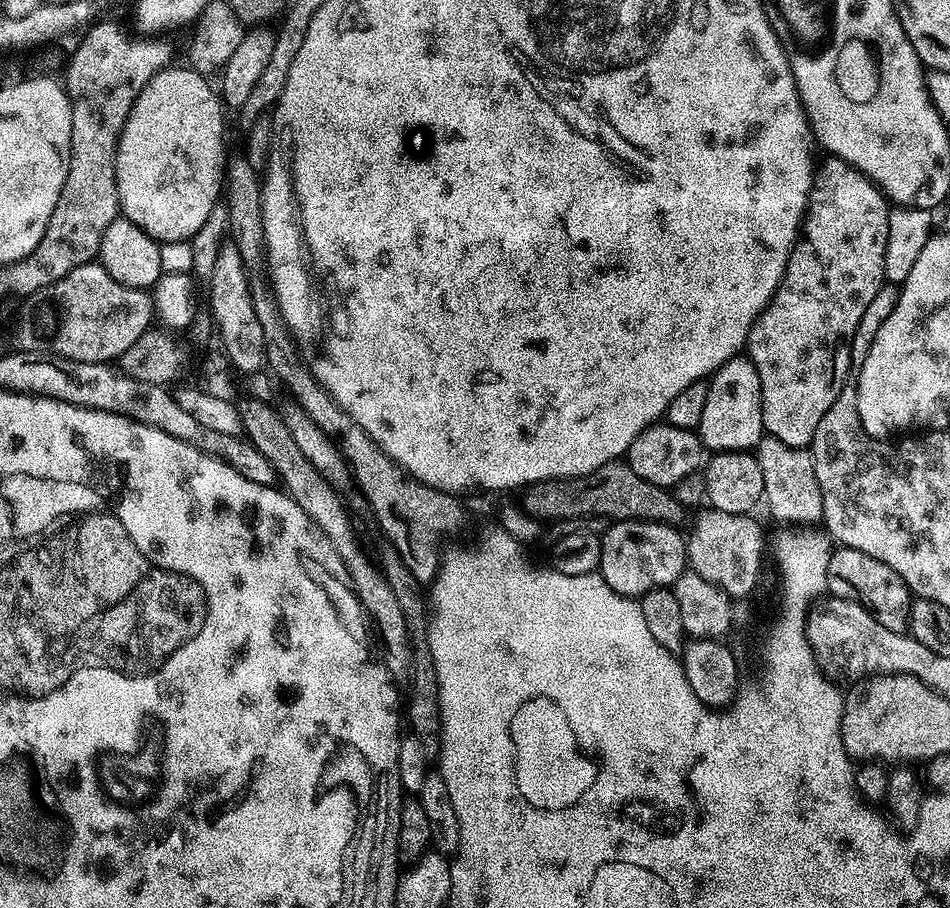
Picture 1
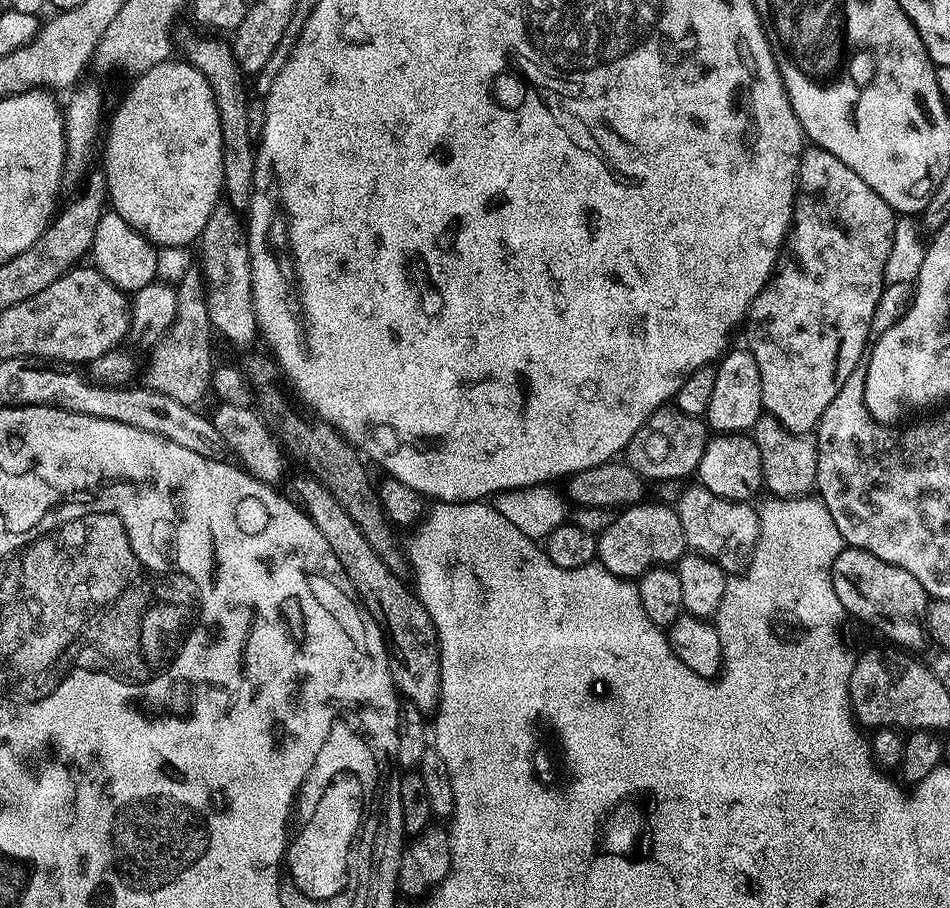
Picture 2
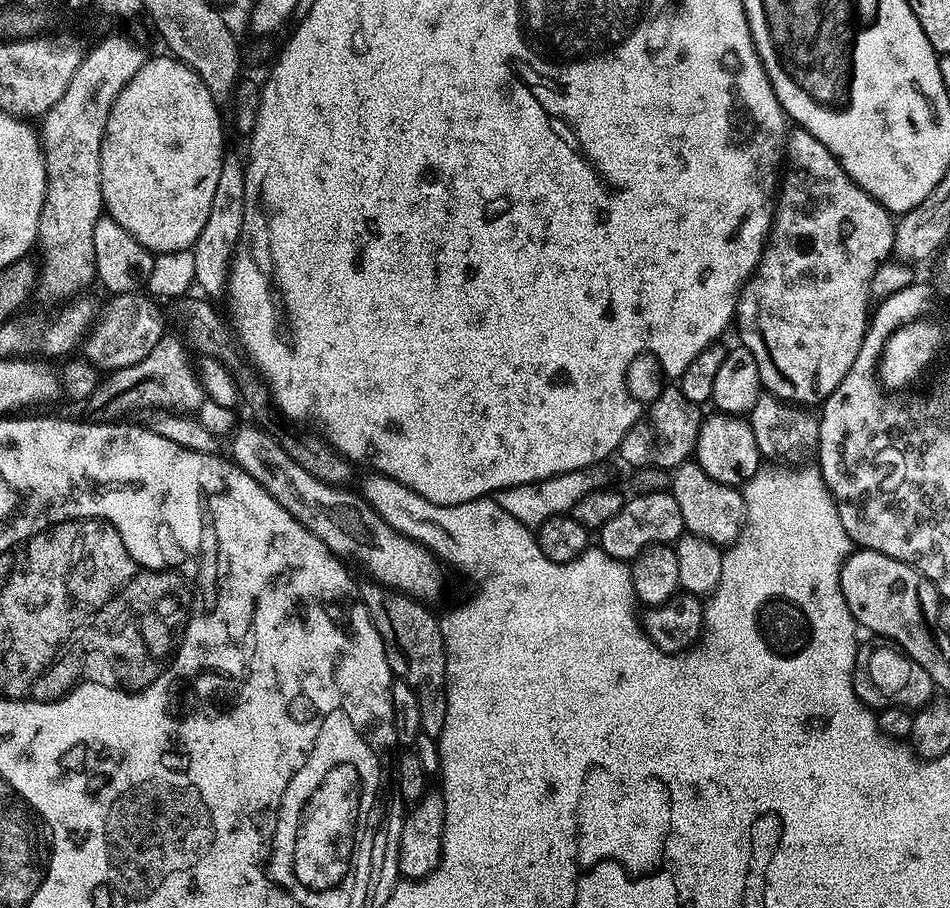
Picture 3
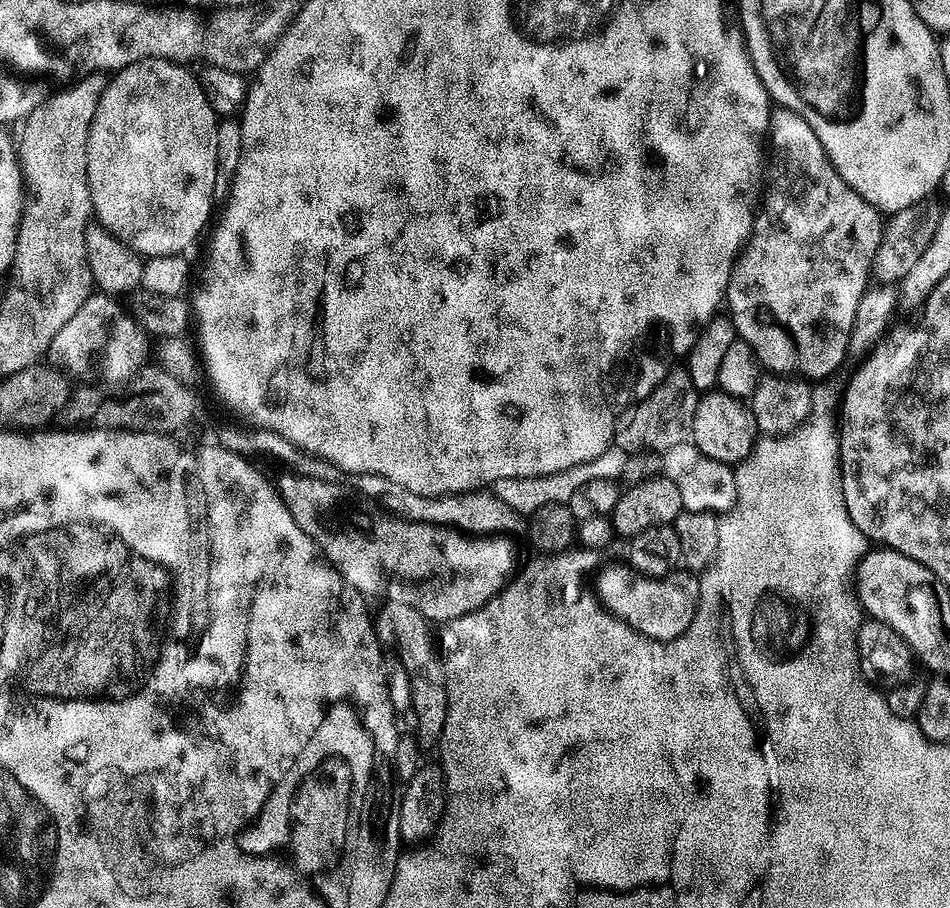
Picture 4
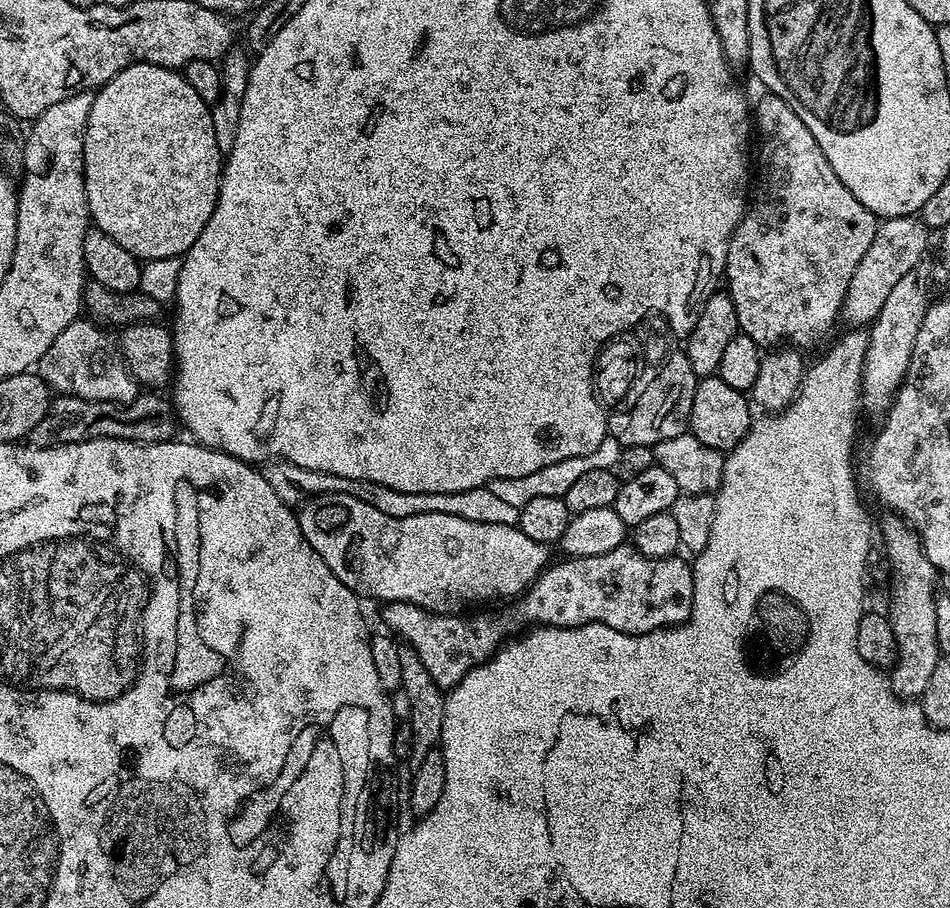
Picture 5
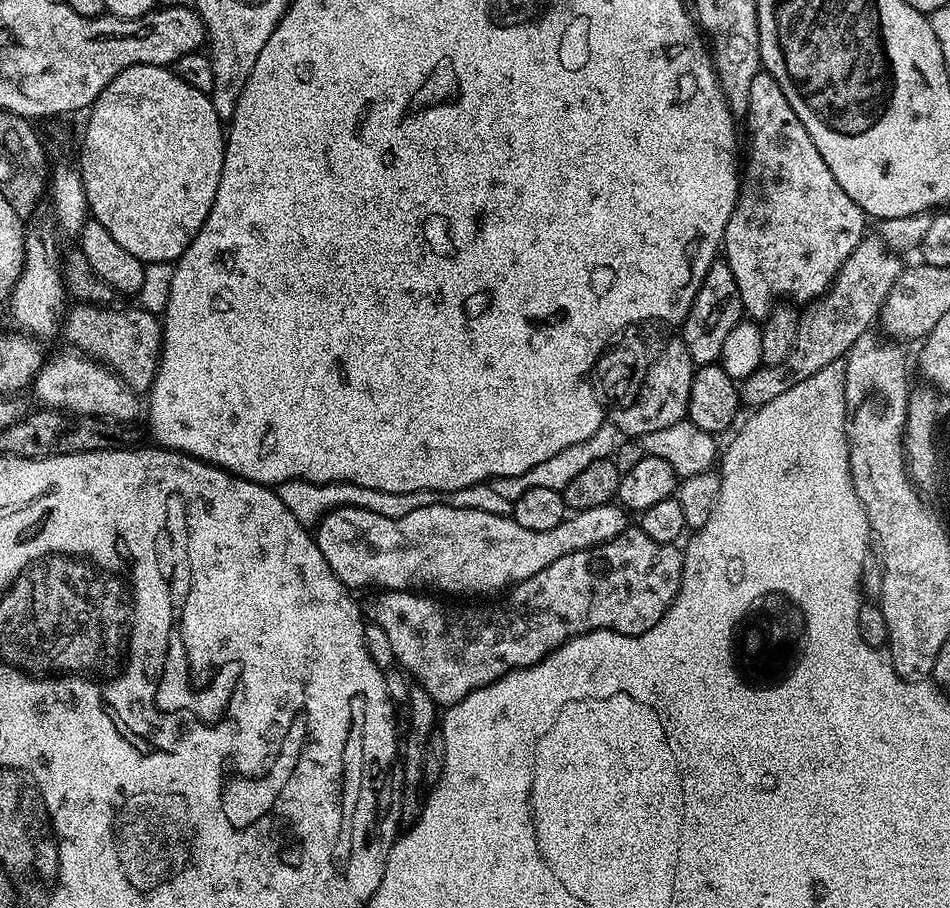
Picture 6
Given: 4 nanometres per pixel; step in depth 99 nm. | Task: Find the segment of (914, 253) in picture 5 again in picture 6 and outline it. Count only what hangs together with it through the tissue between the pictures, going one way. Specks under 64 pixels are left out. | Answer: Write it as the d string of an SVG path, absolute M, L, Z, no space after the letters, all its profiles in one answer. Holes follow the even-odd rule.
M872 234L865 235L857 248L850 254L850 258L846 258L846 262L838 270L836 279L832 281L832 287L824 293L821 299L809 303L806 308L808 313L803 313L800 316L798 334L788 359L782 364L761 366L758 370L754 370L754 374L750 374L739 385L741 401L747 407L749 404L749 409L760 408L766 402L778 398L778 394L790 390L790 386L810 378L810 374L818 374L818 370L822 370L822 366L830 366L830 362L847 357L854 342L858 342L858 338L862 338L862 334L873 327L871 324L877 323L880 310L886 302L886 294L890 292L890 286L894 286L894 282L900 277L902 271L900 260L901 257L893 254L884 245L883 240Z

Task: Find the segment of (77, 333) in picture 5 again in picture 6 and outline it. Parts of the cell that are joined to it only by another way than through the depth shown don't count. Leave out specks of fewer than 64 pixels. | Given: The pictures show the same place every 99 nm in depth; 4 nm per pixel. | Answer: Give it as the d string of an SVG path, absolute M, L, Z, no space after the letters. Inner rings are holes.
M68 350L72 352L60 352L57 356L49 355L46 363L40 368L40 373L35 378L34 389L36 396L41 400L45 409L59 409L69 414L82 416L94 416L107 418L113 422L127 422L136 415L141 415L142 400L137 393L124 385L124 380L117 376L111 368L104 367L99 360L93 360L91 356L80 350Z

